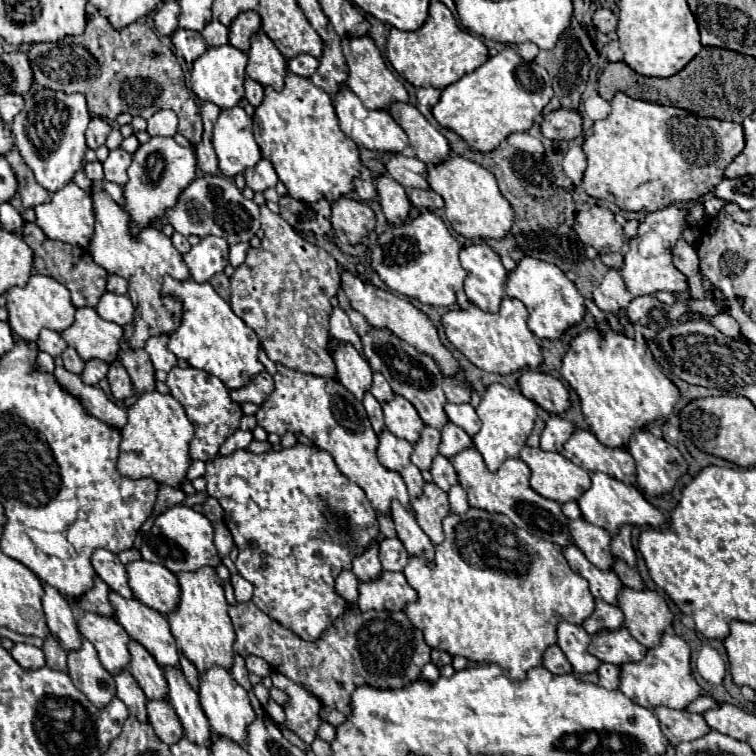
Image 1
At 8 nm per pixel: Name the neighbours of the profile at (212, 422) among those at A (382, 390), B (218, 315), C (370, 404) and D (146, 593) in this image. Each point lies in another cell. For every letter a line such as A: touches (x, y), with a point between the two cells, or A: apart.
A: apart
B: touches (210, 373)
C: apart
D: apart

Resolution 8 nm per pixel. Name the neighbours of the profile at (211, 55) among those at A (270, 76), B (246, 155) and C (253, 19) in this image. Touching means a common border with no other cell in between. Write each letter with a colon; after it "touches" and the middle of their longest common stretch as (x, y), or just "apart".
A: touches (246, 64)
B: touches (229, 108)
C: touches (237, 48)

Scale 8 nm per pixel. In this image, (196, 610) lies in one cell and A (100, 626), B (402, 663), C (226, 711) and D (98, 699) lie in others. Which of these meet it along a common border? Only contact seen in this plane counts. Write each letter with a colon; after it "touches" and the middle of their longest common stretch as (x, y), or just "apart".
A: apart
B: touches (233, 629)
C: touches (215, 664)
D: apart

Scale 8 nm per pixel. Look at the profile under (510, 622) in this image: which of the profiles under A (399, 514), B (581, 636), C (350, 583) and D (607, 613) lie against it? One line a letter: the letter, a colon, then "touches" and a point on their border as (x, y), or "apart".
A: touches (424, 558)
B: touches (560, 622)
C: apart
D: touches (591, 611)

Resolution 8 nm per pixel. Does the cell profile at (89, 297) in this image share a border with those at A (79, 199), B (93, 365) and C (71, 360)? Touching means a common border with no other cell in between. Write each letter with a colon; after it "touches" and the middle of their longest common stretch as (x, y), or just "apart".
A: touches (57, 239)
B: apart
C: apart

